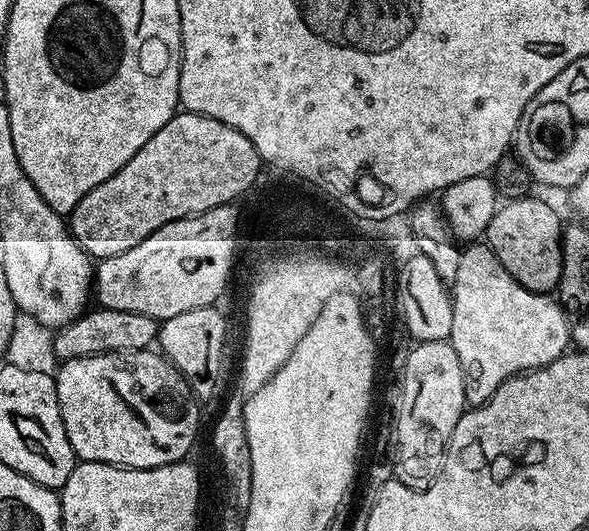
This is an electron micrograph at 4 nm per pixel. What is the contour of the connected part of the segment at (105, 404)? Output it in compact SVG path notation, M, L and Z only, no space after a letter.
M138 349L128 353L98 353L88 357L78 357L62 362L58 366L59 373L54 374L55 390L57 391L57 403L61 411L61 419L65 423L65 435L69 435L69 443L73 447L76 458L80 462L96 461L106 465L118 465L120 469L152 469L162 465L173 465L177 461L182 461L188 455L187 452L195 445L195 436L199 433L199 408L200 402L197 400L191 384L181 375L178 367L167 360L162 352L151 349Z

